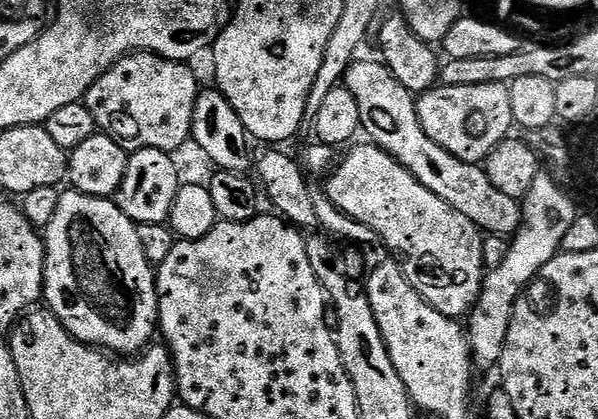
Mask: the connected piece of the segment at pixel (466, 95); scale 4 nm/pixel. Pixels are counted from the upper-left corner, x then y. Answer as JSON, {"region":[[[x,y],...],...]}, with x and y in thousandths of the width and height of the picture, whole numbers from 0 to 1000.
{"region":[[[731,200],[714,222],[696,234],[699,286],[726,334],[753,372],[774,387],[808,389],[816,368],[851,327],[858,308],[856,260],[853,258],[853,220],[844,200],[793,200],[779,210]]]}

